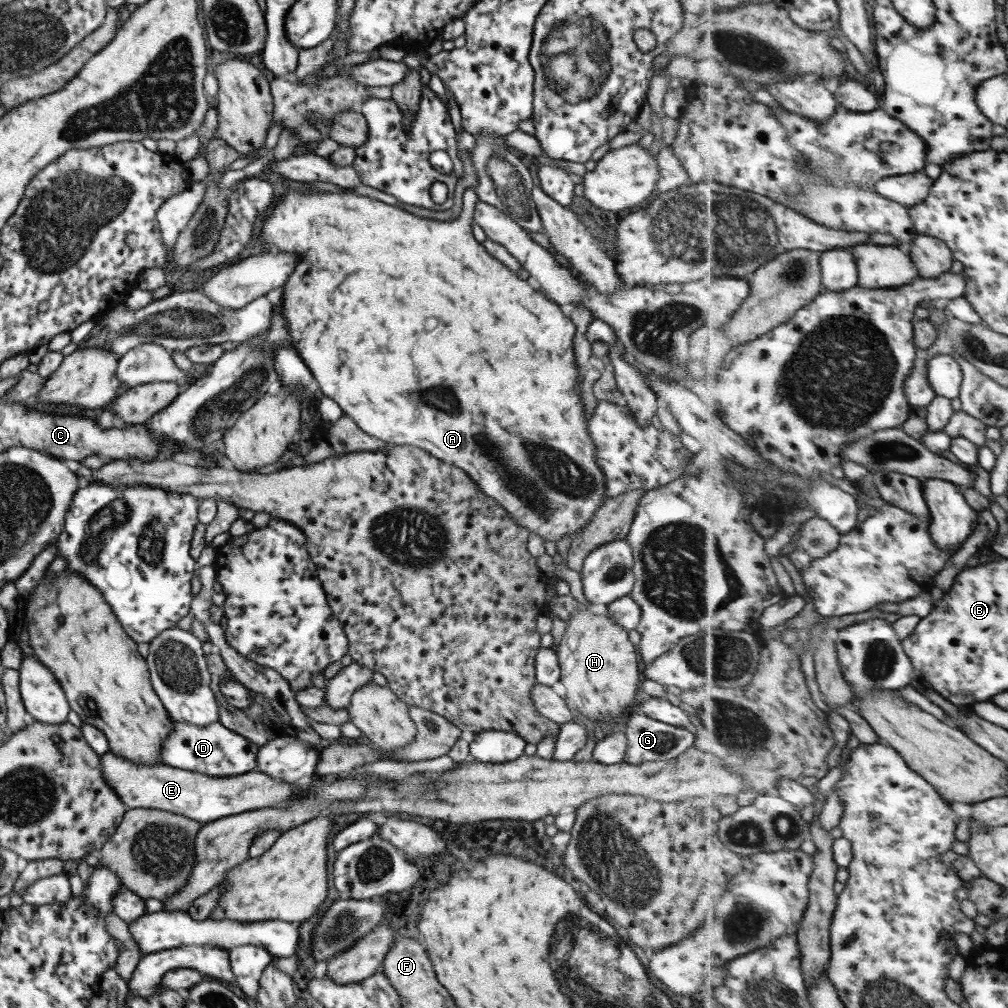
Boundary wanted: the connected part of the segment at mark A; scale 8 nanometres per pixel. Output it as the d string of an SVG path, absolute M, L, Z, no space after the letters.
M469 187L462 193L462 208L457 219L451 221L439 221L429 218L423 218L415 216L404 209L395 205L385 204L379 200L372 199L371 197L357 195L352 190L342 190L340 192L318 192L313 194L309 189L297 190L297 188L289 188L287 191L277 199L277 202L272 202L271 208L267 210L267 213L263 215L261 220L261 227L257 234L257 240L263 244L270 252L285 252L285 254L299 254L297 256L297 264L295 268L289 274L287 282L283 283L280 293L281 300L281 316L284 321L284 328L287 332L287 342L292 349L301 358L301 361L309 368L313 378L319 385L319 396L325 396L337 403L337 406L341 408L343 414L347 415L363 432L377 437L382 440L385 445L409 445L411 447L417 447L423 449L424 452L429 453L434 458L437 458L444 464L449 464L455 468L459 468L465 472L465 475L469 479L473 479L473 483L493 499L493 502L499 503L499 506L503 507L509 516L513 518L517 525L529 529L529 532L538 534L543 542L545 540L552 540L558 542L563 534L573 535L577 534L577 531L581 531L581 528L585 527L589 523L589 519L593 517L593 513L597 510L597 507L605 500L605 480L603 480L603 472L597 467L596 457L594 456L595 446L593 446L593 440L587 432L589 428L587 419L584 418L583 405L580 402L580 393L574 392L576 380L578 379L576 365L574 364L574 353L572 348L572 340L574 339L575 326L571 323L569 317L566 317L561 312L559 305L553 303L549 298L544 296L540 290L530 280L521 280L517 277L515 271L511 271L503 265L503 263L493 258L485 249L481 243L477 242L473 235L471 235L472 216L474 212L475 203L478 201L477 196L473 191L473 188Z

